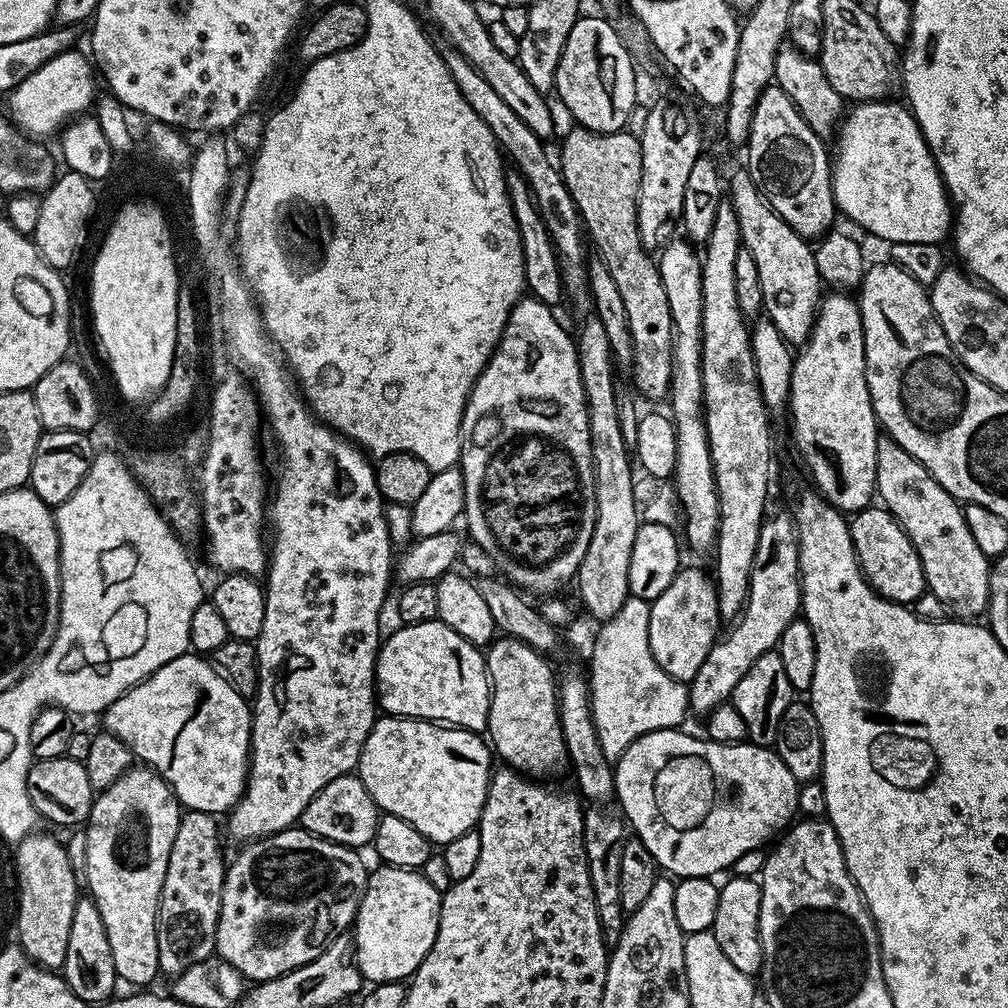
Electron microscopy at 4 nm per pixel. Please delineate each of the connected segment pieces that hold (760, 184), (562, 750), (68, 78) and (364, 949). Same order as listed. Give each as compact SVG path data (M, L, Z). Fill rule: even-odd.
M777 84L767 86L755 105L749 130L746 150L746 169L754 186L764 197L765 202L782 218L790 228L807 242L816 242L833 231L838 209L835 194L832 193L833 165L824 148L825 141L811 130L793 104L793 100Z
M510 636L497 639L486 652L492 686L487 739L507 767L532 778L556 776L570 764L559 718L558 676L544 660L545 653L536 652L526 642Z
M69 50L50 58L50 62L31 72L17 88L7 93L7 115L13 125L29 137L44 138L40 136L50 135L59 124L59 128L67 125L73 118L87 113L93 107L94 97L97 95L94 64L87 55L84 57L76 51Z
M379 866L372 868L368 874L368 884L360 899L354 921L354 943L356 946L356 965L360 968L361 977L372 984L404 982L415 972L416 967L426 958L434 938L438 934L440 921L441 892L434 890L430 882L419 871L411 868L394 868Z

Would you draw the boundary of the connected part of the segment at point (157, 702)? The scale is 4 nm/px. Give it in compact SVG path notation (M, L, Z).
M185 654L166 662L152 676L123 692L102 713L102 720L107 732L117 736L141 765L154 769L171 786L185 809L224 814L242 799L252 746L252 710L245 696L238 694L228 677L203 655Z

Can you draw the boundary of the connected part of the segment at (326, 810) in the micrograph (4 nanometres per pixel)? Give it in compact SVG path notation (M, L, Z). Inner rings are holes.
M349 774L334 778L306 806L298 821L299 827L320 836L323 840L332 840L335 844L345 844L347 848L363 849L363 844L371 845L376 839L376 821L378 809L374 798L366 790L359 775Z

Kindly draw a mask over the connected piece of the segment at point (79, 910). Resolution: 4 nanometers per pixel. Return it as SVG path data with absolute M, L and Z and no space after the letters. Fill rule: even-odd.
M90 898L77 899L74 906L74 922L70 922L70 942L66 942L62 975L70 990L90 1006L103 1005L115 993L112 991L118 985L110 942L106 938L106 926L102 926L102 914L98 914L98 906Z

